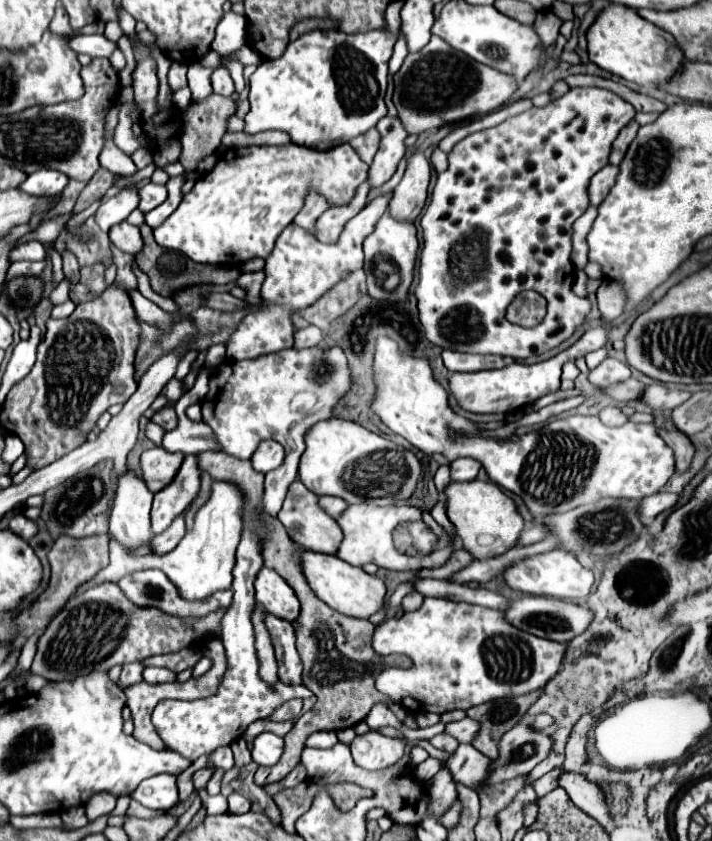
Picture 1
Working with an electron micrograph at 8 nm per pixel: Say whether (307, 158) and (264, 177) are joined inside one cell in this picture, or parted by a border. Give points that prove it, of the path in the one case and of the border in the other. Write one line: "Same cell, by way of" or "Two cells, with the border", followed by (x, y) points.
Same cell, by way of (284, 165)

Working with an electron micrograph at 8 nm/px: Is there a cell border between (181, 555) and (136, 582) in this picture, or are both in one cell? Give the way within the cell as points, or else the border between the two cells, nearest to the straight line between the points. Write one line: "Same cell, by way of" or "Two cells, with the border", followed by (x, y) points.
Two cells, with the border (117, 582), (121, 577), (135, 571), (158, 569), (170, 578), (171, 583), (176, 587), (176, 592), (179, 592), (179, 597), (185, 600)

